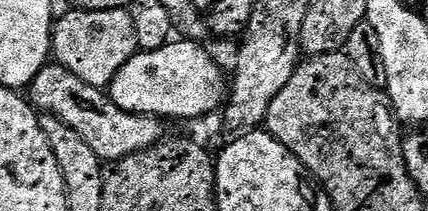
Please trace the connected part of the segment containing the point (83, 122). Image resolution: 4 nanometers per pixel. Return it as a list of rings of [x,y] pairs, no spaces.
[[[54,62],[41,69],[30,84],[29,99],[40,113],[58,116],[63,124],[77,130],[77,134],[81,134],[81,138],[93,146],[93,154],[97,154],[104,162],[114,162],[129,154],[137,154],[165,136],[164,121],[160,117],[138,116],[121,110],[121,106],[114,104],[104,89],[89,86],[89,82],[81,82],[81,78]]]

